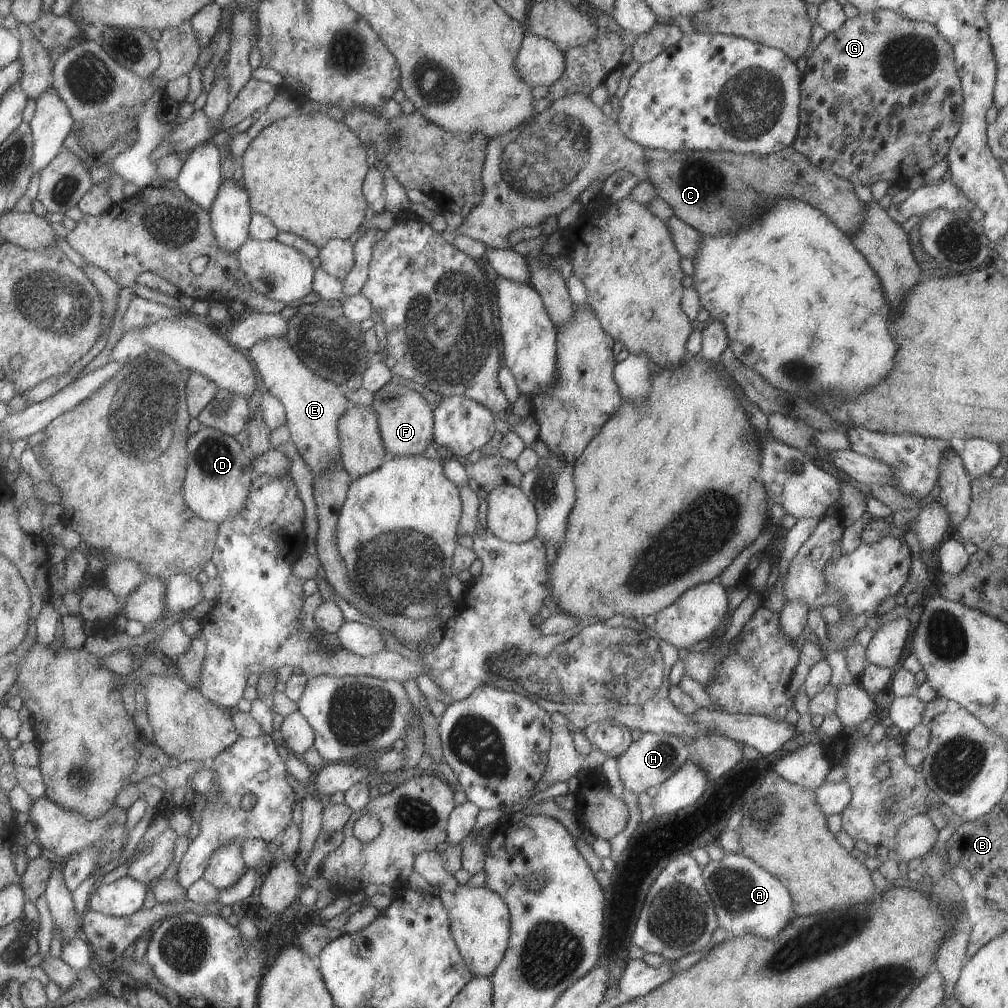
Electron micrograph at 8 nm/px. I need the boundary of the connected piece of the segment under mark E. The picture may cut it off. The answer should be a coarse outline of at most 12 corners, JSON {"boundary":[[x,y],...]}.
{"boundary":[[286,335],[247,356],[283,402],[312,473],[341,460],[345,387],[312,372]]}

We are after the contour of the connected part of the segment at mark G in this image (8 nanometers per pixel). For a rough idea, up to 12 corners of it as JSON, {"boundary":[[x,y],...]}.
{"boundary":[[893,10],[814,48],[792,142],[856,186],[946,158],[952,46]]}

